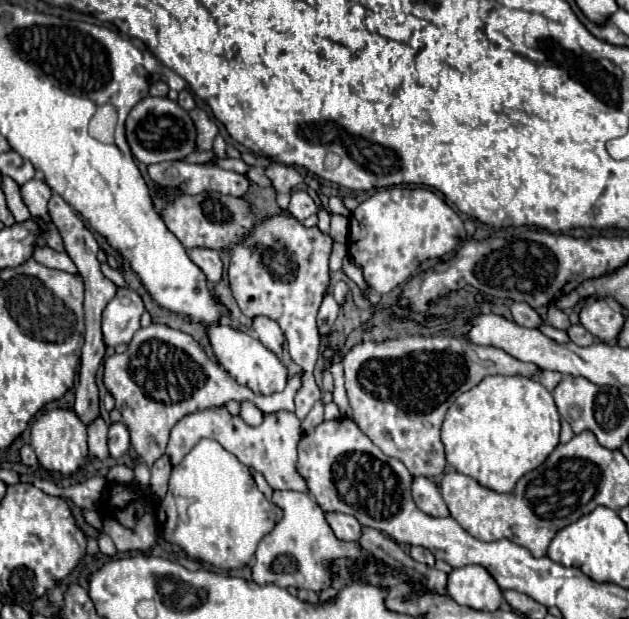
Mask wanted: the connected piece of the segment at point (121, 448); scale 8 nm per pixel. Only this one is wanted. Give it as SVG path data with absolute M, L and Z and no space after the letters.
M115 422L109 426L107 440L109 440L109 454L113 460L121 458L129 450L129 430L121 422Z

